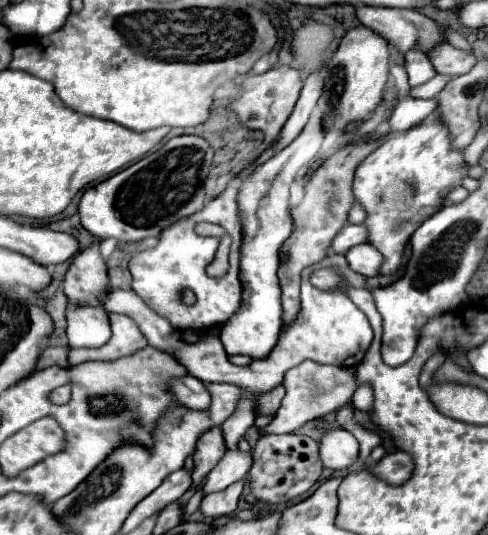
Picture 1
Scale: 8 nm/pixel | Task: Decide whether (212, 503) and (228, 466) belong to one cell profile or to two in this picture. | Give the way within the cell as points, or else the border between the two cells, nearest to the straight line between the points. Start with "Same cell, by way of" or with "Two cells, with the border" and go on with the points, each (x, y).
Two cells, with the border (204, 495), (224, 490), (225, 488), (231, 486), (231, 484), (238, 482), (240, 479), (245, 479)

